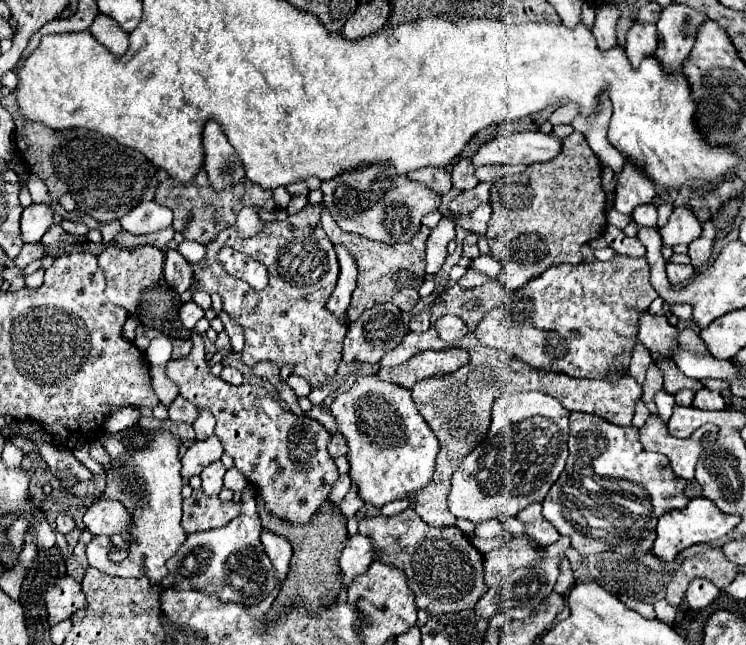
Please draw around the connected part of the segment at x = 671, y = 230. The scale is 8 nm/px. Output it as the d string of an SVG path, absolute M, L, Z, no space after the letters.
M688 206L674 208L670 220L666 226L660 228L664 246L676 246L676 244L690 244L702 234L702 224L696 220L692 210Z

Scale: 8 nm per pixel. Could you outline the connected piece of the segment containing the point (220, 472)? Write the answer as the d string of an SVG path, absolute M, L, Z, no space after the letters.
M212 462L212 464L208 464L208 466L202 470L202 474L200 474L200 478L202 478L202 490L204 490L206 494L210 494L210 496L212 496L212 494L218 494L220 488L222 488L224 472L226 472L226 468L224 468L222 462Z

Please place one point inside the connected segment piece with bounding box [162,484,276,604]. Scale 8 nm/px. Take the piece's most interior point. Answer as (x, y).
(230, 561)

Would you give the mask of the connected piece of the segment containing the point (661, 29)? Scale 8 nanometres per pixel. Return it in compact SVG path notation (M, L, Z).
M672 2L670 6L662 8L658 20L658 50L654 56L664 64L664 68L672 72L680 68L684 58L688 58L692 52L700 24L706 20L708 18L704 12L684 4Z

